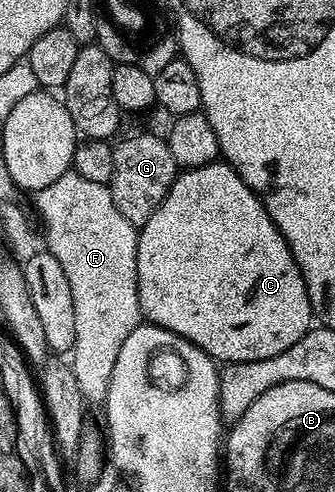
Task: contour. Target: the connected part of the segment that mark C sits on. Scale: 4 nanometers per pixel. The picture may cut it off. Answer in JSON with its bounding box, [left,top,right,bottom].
[137,159,315,363]

